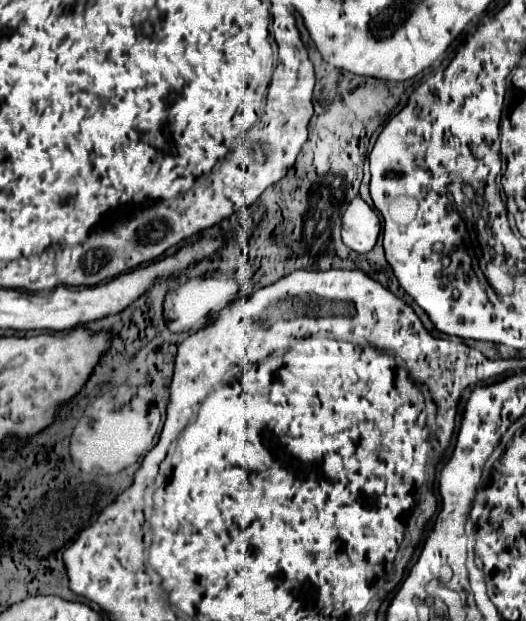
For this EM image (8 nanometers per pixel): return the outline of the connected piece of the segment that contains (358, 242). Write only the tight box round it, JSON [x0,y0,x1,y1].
[342,197,380,253]

